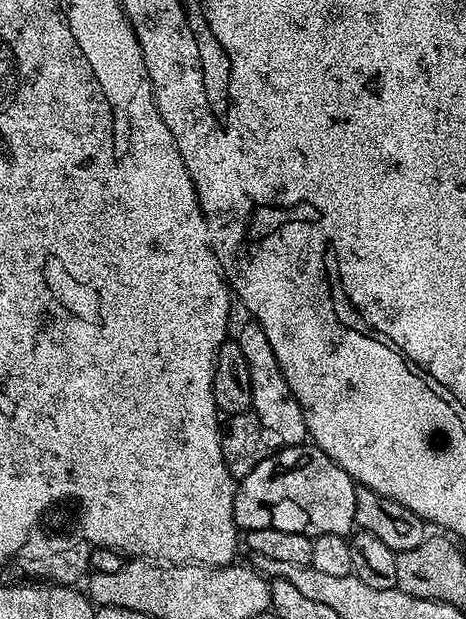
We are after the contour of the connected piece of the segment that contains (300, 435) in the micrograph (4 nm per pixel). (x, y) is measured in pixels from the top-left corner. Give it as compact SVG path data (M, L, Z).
M251 319L245 322L240 334L235 334L234 340L238 347L242 347L246 367L250 367L251 412L260 420L265 434L269 438L277 437L281 446L305 444L309 440L309 435L304 412L298 399L294 399L294 391L290 391L290 383L286 383L286 375L282 375L282 367L278 367L274 347L270 347L270 339L266 339L266 331L262 331L259 323Z

